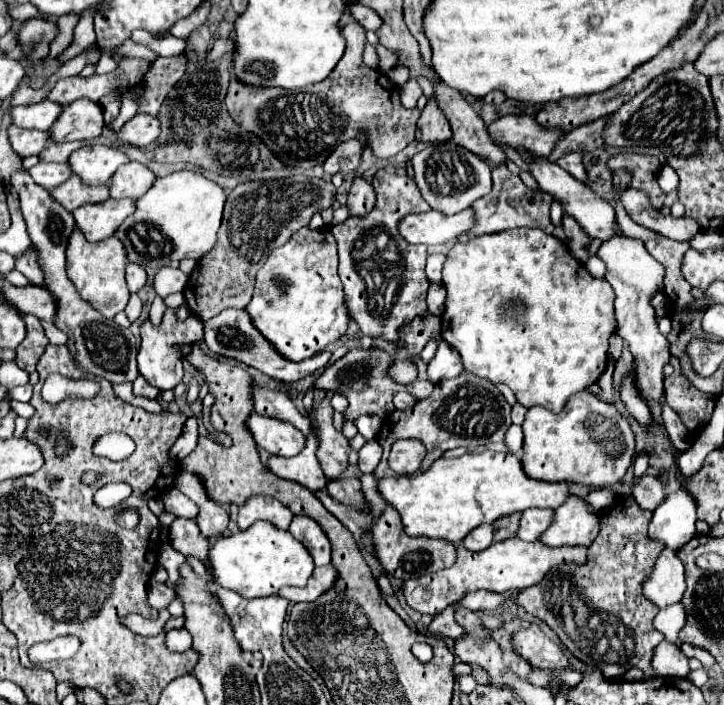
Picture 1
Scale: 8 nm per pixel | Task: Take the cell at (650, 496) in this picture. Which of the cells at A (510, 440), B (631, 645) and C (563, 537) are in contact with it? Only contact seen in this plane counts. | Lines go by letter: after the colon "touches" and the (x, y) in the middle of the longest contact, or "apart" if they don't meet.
A: apart
B: touches (640, 505)
C: apart

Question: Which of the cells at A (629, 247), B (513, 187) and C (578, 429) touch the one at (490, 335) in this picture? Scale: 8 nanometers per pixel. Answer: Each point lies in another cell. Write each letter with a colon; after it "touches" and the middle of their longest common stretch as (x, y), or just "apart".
A: touches (613, 301)
B: touches (506, 229)
C: touches (561, 409)

